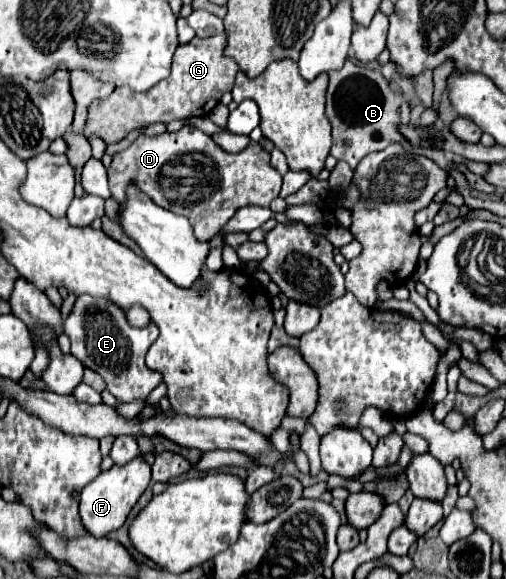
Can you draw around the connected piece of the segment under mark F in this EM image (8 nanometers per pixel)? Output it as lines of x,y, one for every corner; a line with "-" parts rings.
138,456
126,466
112,466
108,472
102,472
96,480
84,486
80,496
80,522
84,522
88,534
100,538
118,530
126,522
132,506
142,496
148,484
150,484
150,466
144,462
144,456

